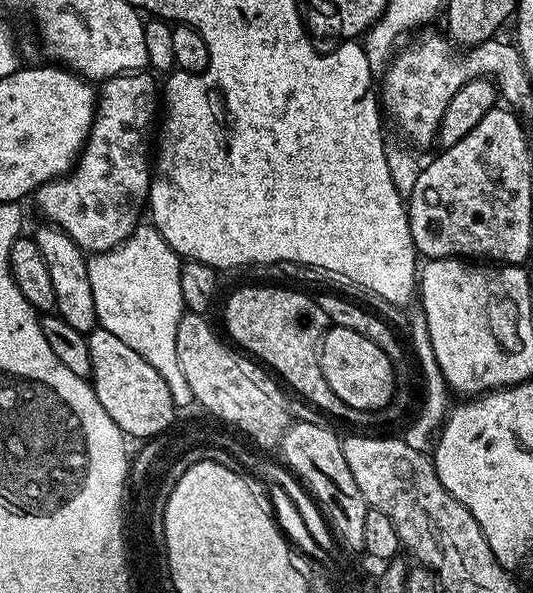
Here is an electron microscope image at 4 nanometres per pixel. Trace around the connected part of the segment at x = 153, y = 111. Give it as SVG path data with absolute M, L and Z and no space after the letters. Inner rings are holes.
M146 71L122 73L118 77L107 77L96 89L96 104L94 107L94 122L78 160L74 162L69 173L54 178L47 185L34 190L32 201L38 204L49 224L57 229L63 229L81 247L87 255L106 253L115 249L120 243L130 238L140 218L136 210L130 206L130 200L138 201L150 192L150 179L152 176L152 137L150 141L150 128L155 128L156 118L160 113L160 85L153 81L155 78Z

